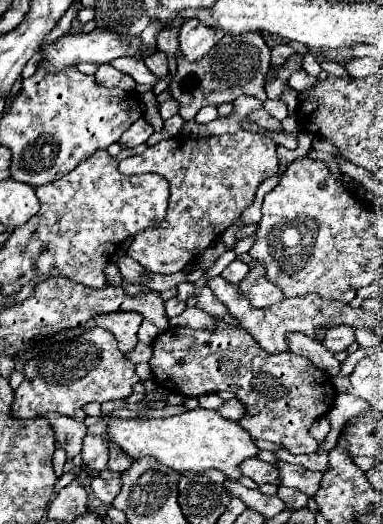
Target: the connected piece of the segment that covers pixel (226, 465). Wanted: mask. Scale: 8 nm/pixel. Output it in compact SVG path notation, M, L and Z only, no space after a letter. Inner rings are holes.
M201 407L163 419L155 419L155 417L125 419L125 417L111 417L111 415L101 419L107 423L107 443L113 443L135 461L143 457L155 457L157 463L169 465L179 473L185 471L199 473L207 469L219 469L229 479L239 479L241 477L239 463L247 457L257 455L257 447L253 439L239 423L221 417L217 411L209 411Z

